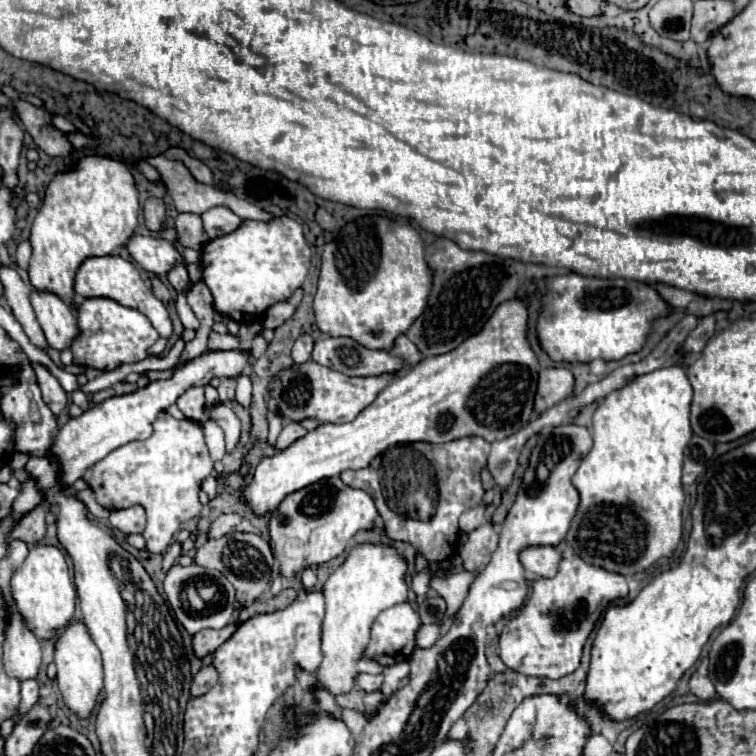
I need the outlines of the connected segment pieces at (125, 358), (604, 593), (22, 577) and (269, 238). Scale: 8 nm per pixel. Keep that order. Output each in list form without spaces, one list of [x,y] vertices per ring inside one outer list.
[[[87,298],[79,304],[77,312],[79,336],[71,344],[73,362],[79,366],[113,370],[119,364],[131,364],[147,358],[147,350],[159,340],[151,322],[133,308],[125,308],[109,298]]]
[[[579,556],[561,560],[555,578],[533,582],[527,604],[515,620],[509,620],[499,638],[499,658],[519,674],[561,678],[577,670],[583,644],[605,608],[627,596],[627,578],[595,566],[587,566]]]
[[[37,544],[29,550],[27,560],[23,562],[23,570],[19,570],[15,578],[11,578],[11,592],[13,592],[15,604],[19,606],[19,612],[27,618],[27,624],[31,626],[33,634],[39,640],[53,638],[57,630],[65,628],[73,618],[77,592],[69,576],[67,560],[63,552],[55,546]]]
[[[289,216],[271,222],[245,220],[239,230],[211,240],[201,254],[203,278],[213,294],[215,310],[239,324],[249,324],[265,314],[269,306],[301,288],[309,262],[311,250],[303,238],[303,230]]]

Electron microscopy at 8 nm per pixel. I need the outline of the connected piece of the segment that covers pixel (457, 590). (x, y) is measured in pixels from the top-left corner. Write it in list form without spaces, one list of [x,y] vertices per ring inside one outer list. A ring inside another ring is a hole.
[[[461,570],[461,572],[449,574],[447,578],[433,578],[429,582],[431,590],[435,590],[447,602],[447,616],[453,616],[459,610],[461,602],[467,596],[471,580],[473,580],[473,574],[467,570]]]

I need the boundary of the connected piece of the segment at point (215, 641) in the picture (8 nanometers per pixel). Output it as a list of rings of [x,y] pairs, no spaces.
[[[201,630],[193,636],[193,650],[199,658],[205,658],[209,652],[217,650],[221,644],[223,644],[223,636],[221,636],[221,630]]]

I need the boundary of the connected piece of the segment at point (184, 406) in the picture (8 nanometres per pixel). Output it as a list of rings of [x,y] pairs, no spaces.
[[[191,388],[191,390],[187,390],[183,396],[179,396],[179,400],[177,400],[179,410],[181,410],[189,420],[197,420],[197,422],[201,422],[201,420],[205,418],[203,404],[205,404],[203,388]]]

